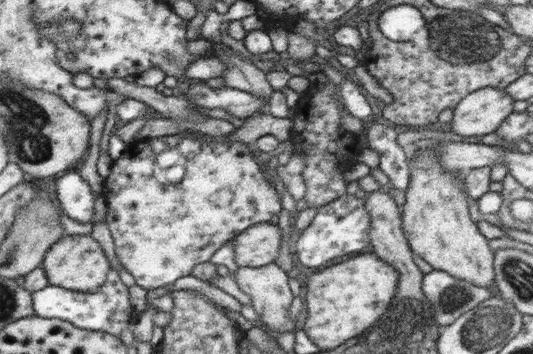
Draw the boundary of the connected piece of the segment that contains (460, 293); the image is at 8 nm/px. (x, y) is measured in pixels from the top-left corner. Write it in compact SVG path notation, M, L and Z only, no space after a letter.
M433 270L423 277L422 289L430 301L433 321L440 328L451 325L463 313L492 298L490 289L476 287L440 270Z

